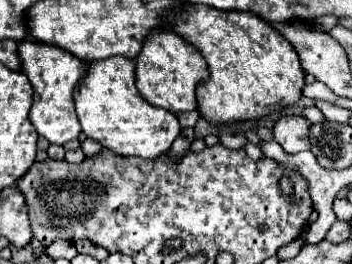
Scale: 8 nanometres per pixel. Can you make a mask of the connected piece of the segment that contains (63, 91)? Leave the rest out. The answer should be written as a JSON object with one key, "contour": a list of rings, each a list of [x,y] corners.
{"contour":[[[25,39],[19,43],[19,57],[23,63],[23,73],[33,85],[31,123],[35,125],[37,133],[55,145],[63,145],[71,139],[77,139],[77,135],[81,133],[81,125],[73,107],[73,89],[87,73],[89,63],[77,59],[61,47],[57,49],[57,45],[39,43],[33,39]]]}

